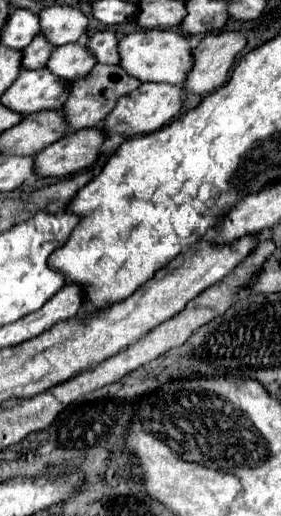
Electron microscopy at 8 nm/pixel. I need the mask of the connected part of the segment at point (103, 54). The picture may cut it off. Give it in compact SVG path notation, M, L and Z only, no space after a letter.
M108 30L98 32L88 40L86 46L94 52L98 62L102 62L102 64L118 64L120 62L118 36L114 32L108 32Z

